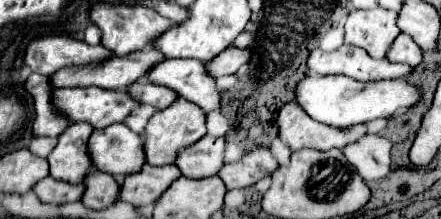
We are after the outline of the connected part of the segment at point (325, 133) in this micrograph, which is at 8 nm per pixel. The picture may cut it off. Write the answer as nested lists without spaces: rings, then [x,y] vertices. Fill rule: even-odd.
[[[286,102],[284,106],[280,106],[276,114],[276,124],[278,124],[280,140],[288,144],[292,150],[344,148],[346,144],[366,134],[364,124],[356,124],[348,128],[334,128],[320,124],[308,118],[308,114],[296,102]]]

